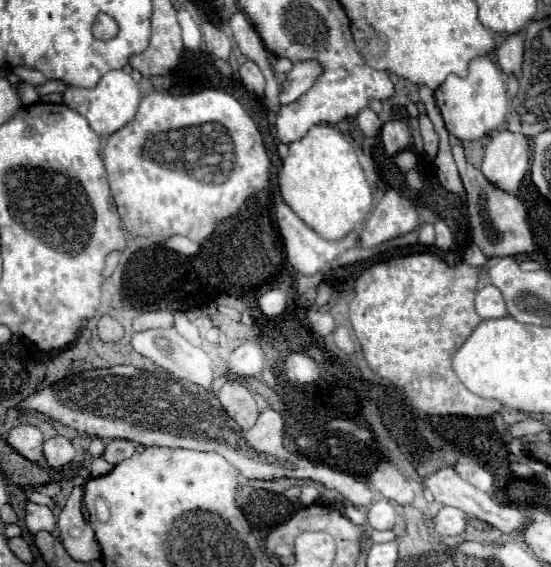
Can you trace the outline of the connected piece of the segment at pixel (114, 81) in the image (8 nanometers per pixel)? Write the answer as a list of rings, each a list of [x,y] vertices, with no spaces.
[[[112,70],[106,72],[94,88],[66,88],[66,92],[62,94],[62,102],[66,106],[72,106],[72,110],[84,114],[98,136],[110,136],[134,118],[140,104],[140,96],[140,86],[132,80],[130,74],[126,74],[124,70]]]

